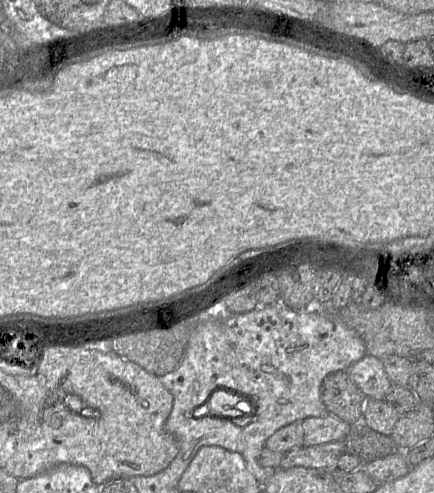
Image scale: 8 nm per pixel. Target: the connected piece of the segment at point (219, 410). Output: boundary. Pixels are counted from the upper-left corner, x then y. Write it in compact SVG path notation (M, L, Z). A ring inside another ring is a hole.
M223 389L214 391L208 404L208 414L225 418L236 419L253 413L255 410L255 406L250 399Z

